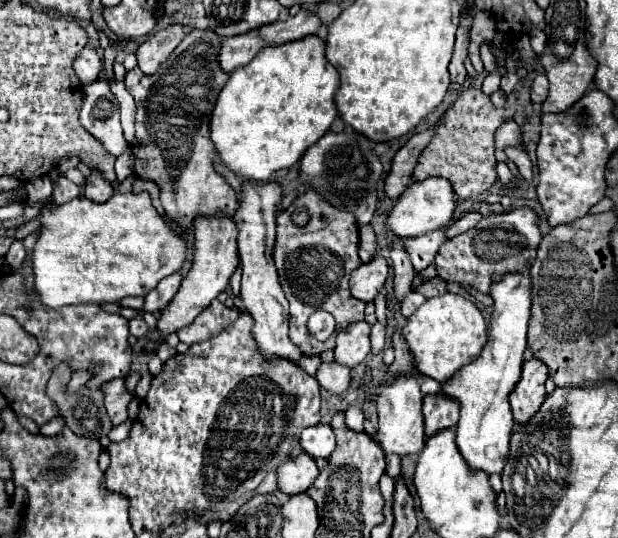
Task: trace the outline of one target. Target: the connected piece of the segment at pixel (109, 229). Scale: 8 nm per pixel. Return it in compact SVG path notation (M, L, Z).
M116 192L108 202L94 204L88 198L76 198L62 206L44 210L40 216L42 234L34 246L34 286L42 304L60 308L66 304L106 304L120 302L126 296L146 296L156 284L178 272L186 262L188 240L174 224L156 212L148 192Z

